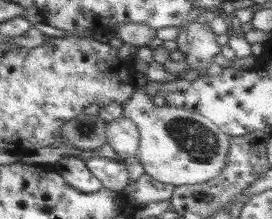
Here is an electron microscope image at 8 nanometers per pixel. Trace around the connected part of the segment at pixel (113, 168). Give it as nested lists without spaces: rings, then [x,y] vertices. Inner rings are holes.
[[[90,157],[86,161],[88,169],[104,183],[106,189],[112,189],[112,191],[126,191],[130,187],[130,179],[128,179],[128,169],[124,165],[124,161],[114,161],[114,159],[108,159],[108,157]]]

